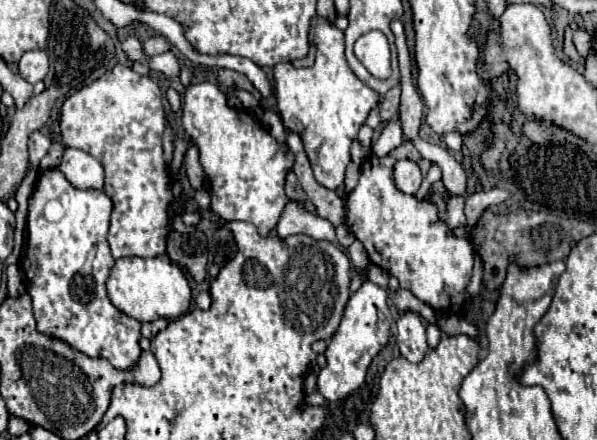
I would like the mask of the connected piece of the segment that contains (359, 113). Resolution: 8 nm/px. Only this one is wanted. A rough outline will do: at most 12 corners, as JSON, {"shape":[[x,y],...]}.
{"shape":[[316,16],[316,62],[274,66],[276,108],[314,178],[344,184],[378,94],[346,64],[342,30]]}

